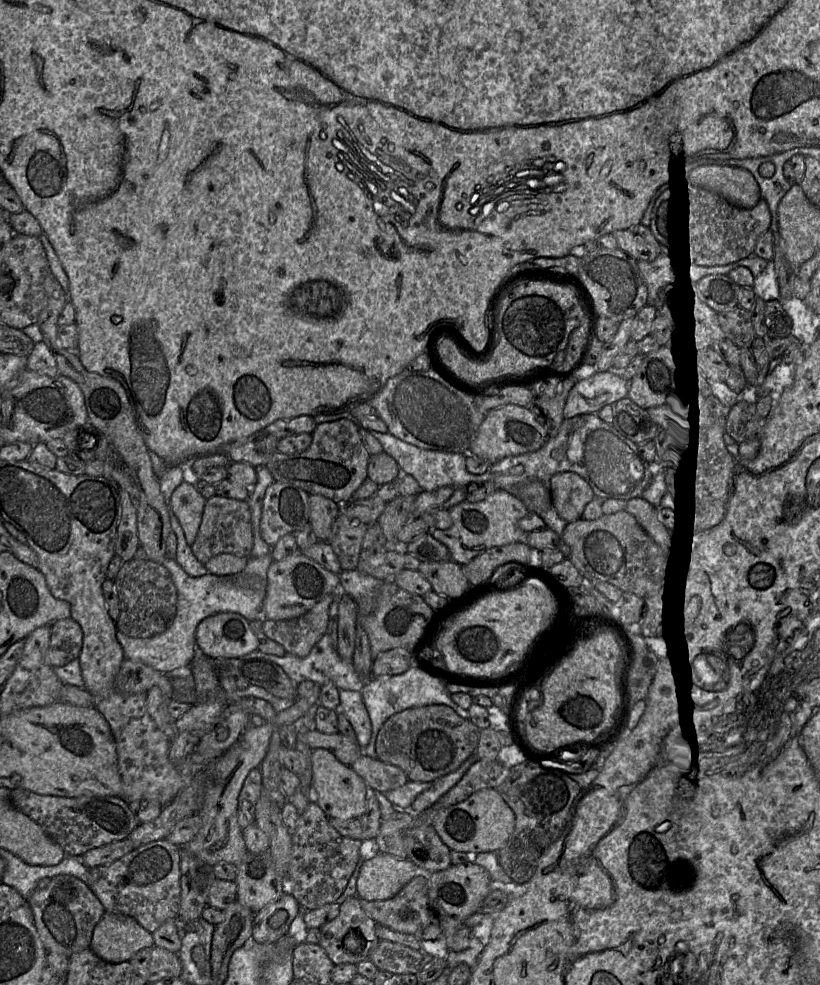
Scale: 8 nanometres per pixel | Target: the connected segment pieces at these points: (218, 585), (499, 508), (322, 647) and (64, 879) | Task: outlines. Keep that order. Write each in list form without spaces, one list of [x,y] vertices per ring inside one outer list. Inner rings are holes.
[[[173,519],[171,529],[177,541],[176,558],[172,560],[166,557],[162,564],[168,569],[177,591],[176,614],[173,623],[164,632],[150,638],[132,638],[118,630],[116,633],[125,659],[144,663],[164,674],[190,666],[196,656],[196,629],[203,619],[217,613],[232,612],[240,614],[248,621],[266,620],[264,619],[263,600],[266,594],[267,570],[274,561],[270,553],[257,558],[249,557],[242,573],[260,577],[264,580],[265,586],[259,589],[240,586],[237,582],[231,581],[238,577],[235,574],[216,576],[207,572],[204,565],[192,553],[177,519]]]
[[[496,489],[484,500],[471,503],[466,500],[449,509],[452,525],[445,529],[430,529],[431,535],[444,544],[451,555],[451,560],[466,565],[484,551],[493,547],[509,545],[525,540],[525,533],[518,527],[518,522],[528,514],[523,502],[513,493]]]
[[[327,633],[320,638],[320,640],[313,646],[310,653],[305,657],[298,657],[291,654],[278,657],[258,650],[244,655],[244,657],[264,659],[279,665],[288,677],[296,684],[305,680],[311,680],[320,686],[332,682],[339,690],[361,691],[366,681],[369,680],[363,679],[359,676],[354,668],[353,662],[345,661],[339,656],[336,648],[333,646],[330,636]]]
[[[61,874],[51,878],[43,889],[36,889],[28,899],[34,923],[47,951],[70,957],[91,948],[93,931],[106,910],[90,887],[79,878]]]

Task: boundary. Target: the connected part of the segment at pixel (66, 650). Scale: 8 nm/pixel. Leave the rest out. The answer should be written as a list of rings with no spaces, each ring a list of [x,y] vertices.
[[[72,618],[61,619],[50,625],[50,645],[45,655],[45,663],[52,668],[65,666],[79,659],[83,645],[83,632]]]

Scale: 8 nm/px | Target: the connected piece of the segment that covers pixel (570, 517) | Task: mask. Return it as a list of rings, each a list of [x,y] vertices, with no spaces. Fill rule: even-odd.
[[[557,473],[548,482],[553,507],[566,523],[581,518],[585,506],[594,498],[589,484],[575,473]]]

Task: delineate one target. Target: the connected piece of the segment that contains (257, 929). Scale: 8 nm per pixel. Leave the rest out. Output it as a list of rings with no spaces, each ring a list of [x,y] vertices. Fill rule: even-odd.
[[[284,893],[278,900],[254,914],[252,940],[260,944],[277,942],[288,935],[291,924],[301,909],[291,893]]]

